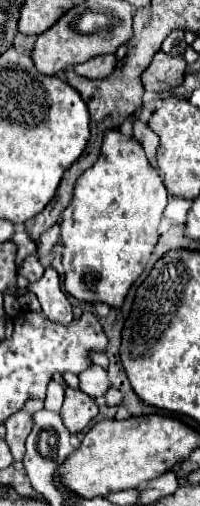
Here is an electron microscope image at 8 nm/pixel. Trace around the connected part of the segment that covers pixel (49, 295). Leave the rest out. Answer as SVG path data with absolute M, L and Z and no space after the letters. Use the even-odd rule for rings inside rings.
M53 267L45 269L45 275L29 285L29 291L37 295L43 313L59 325L67 325L73 321L73 313L71 313L71 303L65 297L63 289L61 289L61 277Z

